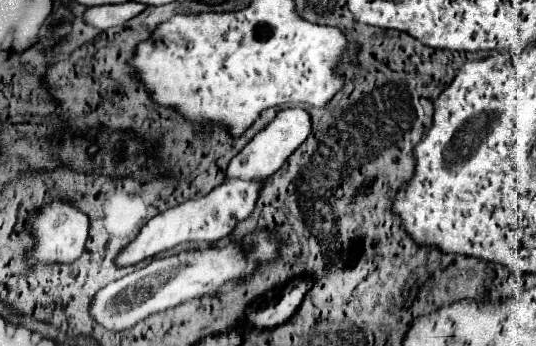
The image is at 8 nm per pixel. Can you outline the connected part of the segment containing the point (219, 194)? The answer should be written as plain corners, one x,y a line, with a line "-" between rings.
229,179
227,183
215,187
209,195
205,195
197,201
187,201
187,203
181,203
169,211
155,215
139,231
139,235
131,243
127,243
127,247
123,247
123,251
119,251
119,255
115,257
115,265
117,267
135,265
143,259
151,259
151,257
159,255
161,251
167,251
179,243
185,243
185,241
197,241
197,243
203,243
203,241
211,243
213,241
215,243
223,237
227,237
233,231
233,227
253,211
259,189
261,189
259,181

